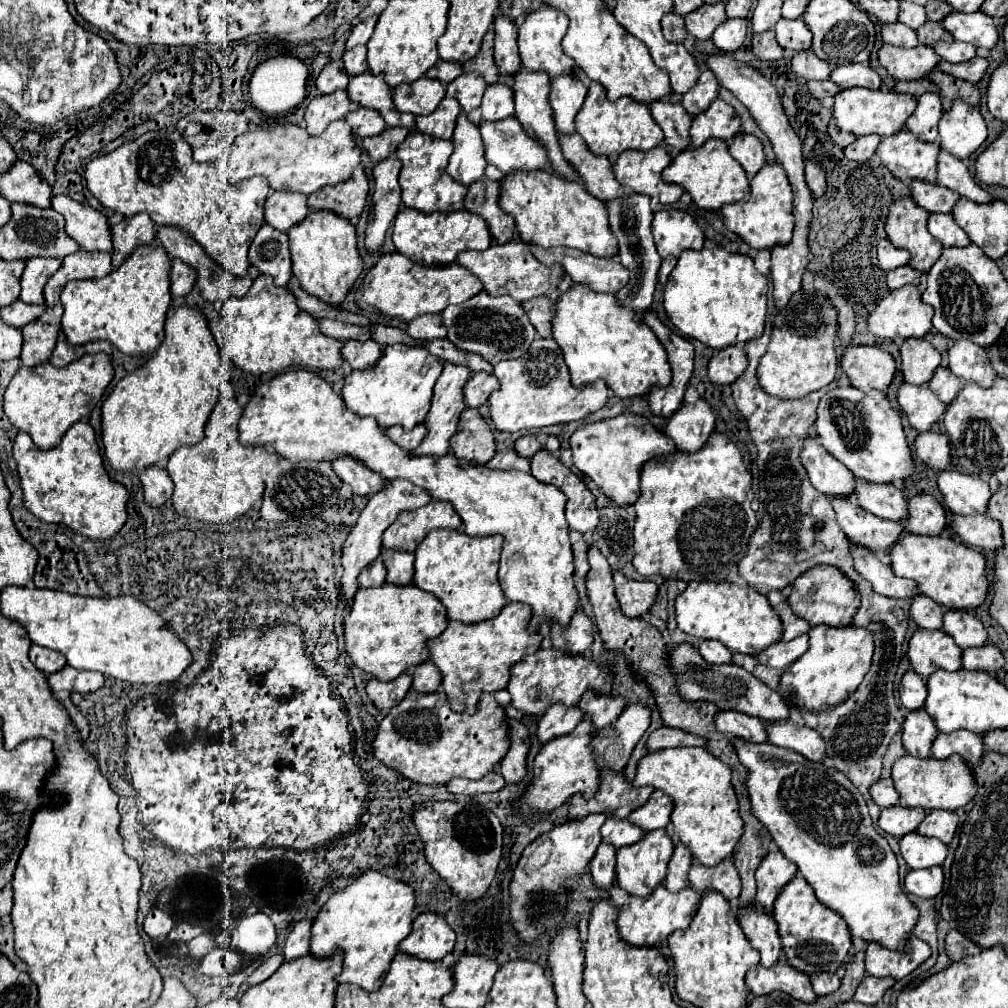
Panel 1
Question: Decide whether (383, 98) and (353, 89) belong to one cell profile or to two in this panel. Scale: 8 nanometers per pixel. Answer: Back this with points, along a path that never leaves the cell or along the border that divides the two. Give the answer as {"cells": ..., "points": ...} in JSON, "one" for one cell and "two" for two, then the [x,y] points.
{"cells":"one","points":[[367,89]]}

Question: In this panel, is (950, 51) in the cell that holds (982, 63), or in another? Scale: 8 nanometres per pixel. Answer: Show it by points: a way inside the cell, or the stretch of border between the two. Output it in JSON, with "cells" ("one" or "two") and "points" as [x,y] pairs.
{"cells":"two","points":[[942,61],[949,62],[950,64],[961,64],[964,62],[971,62],[974,58],[977,58]]}

